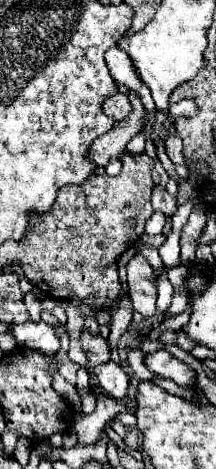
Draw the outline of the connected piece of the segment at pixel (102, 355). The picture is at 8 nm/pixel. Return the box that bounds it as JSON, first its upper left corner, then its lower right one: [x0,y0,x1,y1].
[79,328,111,376]

